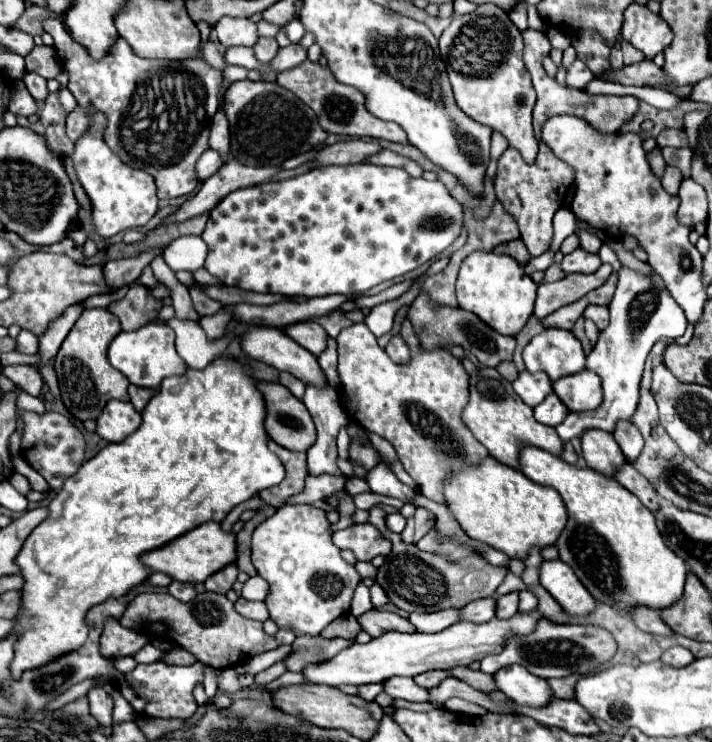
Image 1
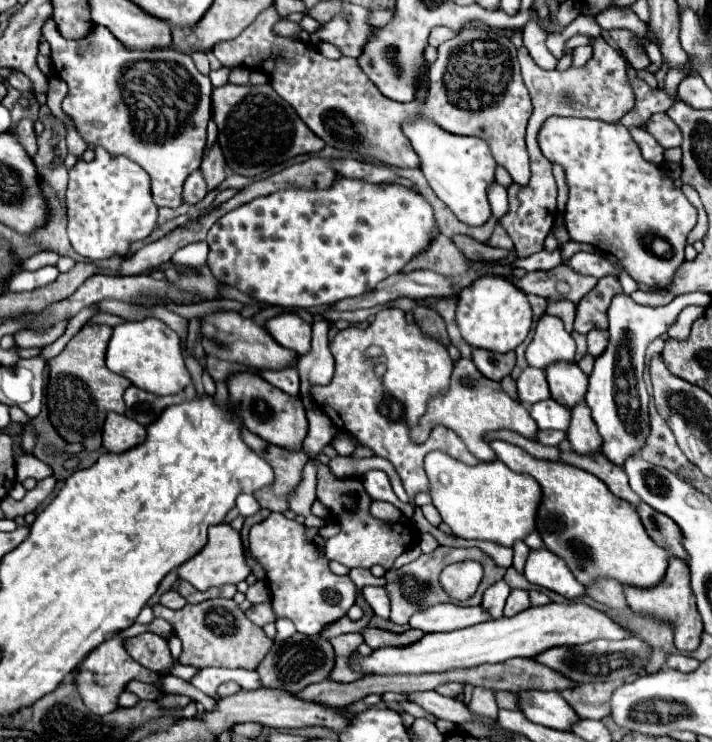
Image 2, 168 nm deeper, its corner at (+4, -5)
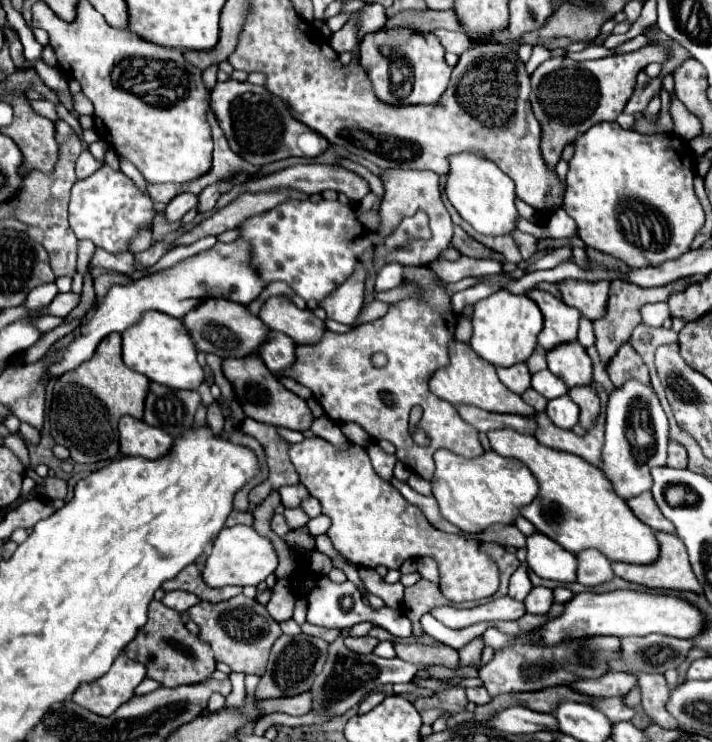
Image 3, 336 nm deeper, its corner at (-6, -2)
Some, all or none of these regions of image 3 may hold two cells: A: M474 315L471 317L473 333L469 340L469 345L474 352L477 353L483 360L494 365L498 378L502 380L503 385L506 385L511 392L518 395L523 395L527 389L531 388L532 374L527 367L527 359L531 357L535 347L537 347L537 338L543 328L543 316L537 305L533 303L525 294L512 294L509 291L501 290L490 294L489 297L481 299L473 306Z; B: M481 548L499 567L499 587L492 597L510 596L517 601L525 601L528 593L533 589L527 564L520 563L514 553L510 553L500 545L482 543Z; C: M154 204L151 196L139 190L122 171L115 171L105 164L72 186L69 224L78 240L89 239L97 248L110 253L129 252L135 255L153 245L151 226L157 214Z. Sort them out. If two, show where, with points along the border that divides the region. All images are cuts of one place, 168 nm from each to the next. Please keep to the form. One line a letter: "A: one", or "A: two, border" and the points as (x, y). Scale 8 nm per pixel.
A: two, border (524, 362), (521, 361), (509, 366), (496, 368)
B: two, border (521, 563), (509, 577), (507, 595)
C: two, border (150, 228), (143, 227), (129, 241), (129, 251)

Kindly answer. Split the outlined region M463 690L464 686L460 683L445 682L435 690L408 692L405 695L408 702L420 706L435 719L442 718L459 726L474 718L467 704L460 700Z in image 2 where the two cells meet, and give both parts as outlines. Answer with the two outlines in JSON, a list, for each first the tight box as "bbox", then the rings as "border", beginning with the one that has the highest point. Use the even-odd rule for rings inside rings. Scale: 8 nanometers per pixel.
[{"bbox":[435,682,464,698],"border":[[[445,682],[444,684],[438,685],[435,689],[438,694],[447,696],[450,698],[460,698],[463,694],[464,686],[457,682]]]},{"bbox":[405,690,474,726],"border":[[[435,690],[408,692],[405,695],[408,702],[420,706],[435,719],[442,718],[459,726],[474,718],[460,698],[442,696]]]}]

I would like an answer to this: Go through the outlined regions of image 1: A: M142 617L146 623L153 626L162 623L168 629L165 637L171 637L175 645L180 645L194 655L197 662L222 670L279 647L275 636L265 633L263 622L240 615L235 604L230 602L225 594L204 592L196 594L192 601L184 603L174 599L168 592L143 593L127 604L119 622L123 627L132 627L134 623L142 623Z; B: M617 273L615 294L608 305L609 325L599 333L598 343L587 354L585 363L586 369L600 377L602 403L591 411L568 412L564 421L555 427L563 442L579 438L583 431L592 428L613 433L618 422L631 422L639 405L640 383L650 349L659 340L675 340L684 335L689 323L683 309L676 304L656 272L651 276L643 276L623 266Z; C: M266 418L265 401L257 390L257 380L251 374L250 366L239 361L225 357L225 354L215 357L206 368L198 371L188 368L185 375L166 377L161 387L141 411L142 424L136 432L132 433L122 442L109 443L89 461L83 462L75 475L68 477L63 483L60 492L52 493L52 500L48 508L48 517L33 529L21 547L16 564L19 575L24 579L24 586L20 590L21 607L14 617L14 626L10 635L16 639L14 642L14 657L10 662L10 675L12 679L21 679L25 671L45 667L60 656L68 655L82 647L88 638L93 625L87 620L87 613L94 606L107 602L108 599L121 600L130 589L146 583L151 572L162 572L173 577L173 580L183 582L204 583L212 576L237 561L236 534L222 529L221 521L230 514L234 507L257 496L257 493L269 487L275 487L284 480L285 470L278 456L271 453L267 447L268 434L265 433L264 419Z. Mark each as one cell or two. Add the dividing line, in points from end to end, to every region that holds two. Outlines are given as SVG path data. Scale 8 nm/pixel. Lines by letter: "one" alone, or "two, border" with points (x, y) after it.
A: one
B: one
C: two, border (220, 522), (215, 520), (203, 522), (171, 542), (146, 552), (140, 560), (151, 571)

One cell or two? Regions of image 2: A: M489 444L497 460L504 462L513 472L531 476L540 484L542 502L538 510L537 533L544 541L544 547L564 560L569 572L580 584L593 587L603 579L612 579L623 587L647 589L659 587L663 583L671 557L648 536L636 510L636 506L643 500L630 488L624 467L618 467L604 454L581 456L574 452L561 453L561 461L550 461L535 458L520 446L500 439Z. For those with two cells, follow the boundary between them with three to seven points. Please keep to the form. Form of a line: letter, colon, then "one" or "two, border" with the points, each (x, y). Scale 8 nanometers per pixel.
A: two, border (561, 461), (566, 461), (575, 467), (593, 473), (615, 495), (629, 501), (635, 507)

